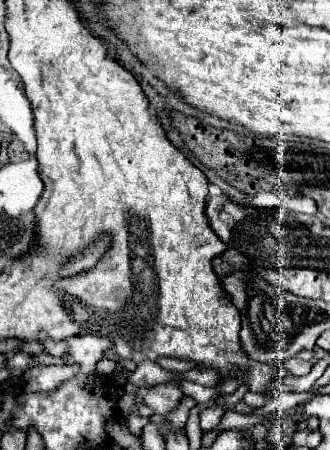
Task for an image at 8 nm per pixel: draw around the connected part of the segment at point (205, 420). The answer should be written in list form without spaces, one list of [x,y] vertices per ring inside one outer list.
[[[217,405],[203,409],[203,411],[199,413],[201,429],[203,429],[203,431],[209,431],[209,429],[217,427],[219,421],[221,421],[221,417],[223,417],[223,413],[225,413],[225,409],[221,409],[221,407],[217,407]]]

